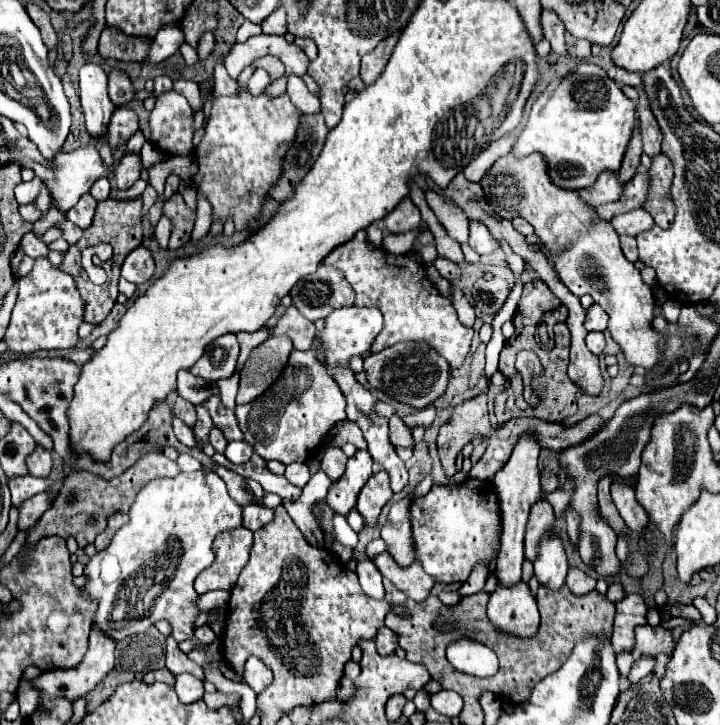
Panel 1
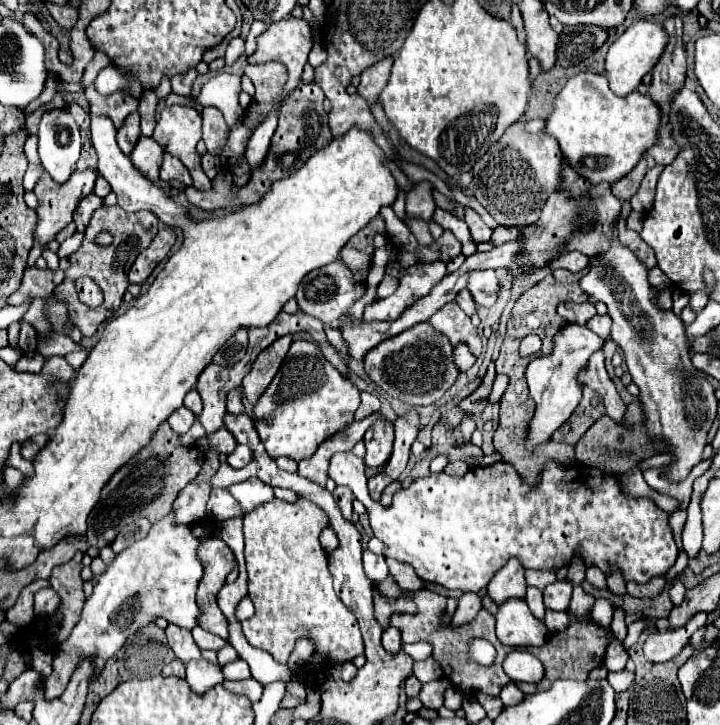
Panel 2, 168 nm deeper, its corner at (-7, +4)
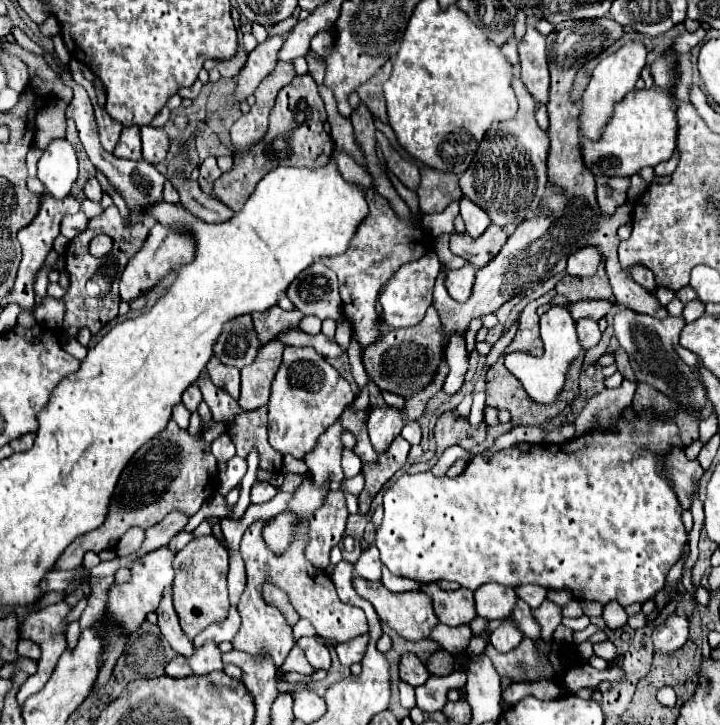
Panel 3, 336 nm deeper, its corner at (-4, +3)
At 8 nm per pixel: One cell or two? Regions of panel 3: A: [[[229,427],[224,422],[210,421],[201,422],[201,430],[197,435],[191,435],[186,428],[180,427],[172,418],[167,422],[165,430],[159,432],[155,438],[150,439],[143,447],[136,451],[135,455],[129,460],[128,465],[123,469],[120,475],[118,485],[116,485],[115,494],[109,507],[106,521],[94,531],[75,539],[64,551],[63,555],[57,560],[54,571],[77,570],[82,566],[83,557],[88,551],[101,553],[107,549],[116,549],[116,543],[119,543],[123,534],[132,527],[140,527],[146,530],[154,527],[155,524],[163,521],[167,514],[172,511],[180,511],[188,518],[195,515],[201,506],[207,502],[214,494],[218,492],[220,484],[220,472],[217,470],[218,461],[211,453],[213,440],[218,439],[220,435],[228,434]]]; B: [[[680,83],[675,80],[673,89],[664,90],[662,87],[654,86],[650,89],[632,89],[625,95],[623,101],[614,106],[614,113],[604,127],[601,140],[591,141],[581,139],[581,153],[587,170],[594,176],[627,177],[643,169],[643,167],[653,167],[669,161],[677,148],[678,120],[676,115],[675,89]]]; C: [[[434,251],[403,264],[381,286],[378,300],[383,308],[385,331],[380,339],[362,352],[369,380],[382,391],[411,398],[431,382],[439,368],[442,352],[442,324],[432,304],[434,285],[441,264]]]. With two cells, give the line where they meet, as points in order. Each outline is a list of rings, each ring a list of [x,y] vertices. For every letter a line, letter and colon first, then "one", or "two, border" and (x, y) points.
A: one
B: one
C: two, border (432, 304), (425, 311), (420, 321), (410, 326), (387, 329)

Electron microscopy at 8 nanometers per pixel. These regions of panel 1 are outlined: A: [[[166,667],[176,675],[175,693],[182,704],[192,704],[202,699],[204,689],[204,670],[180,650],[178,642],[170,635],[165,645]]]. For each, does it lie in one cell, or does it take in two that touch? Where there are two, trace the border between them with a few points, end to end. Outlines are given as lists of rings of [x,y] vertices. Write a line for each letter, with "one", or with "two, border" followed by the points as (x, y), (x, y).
A: two, border (176, 675), (186, 671), (203, 679)

